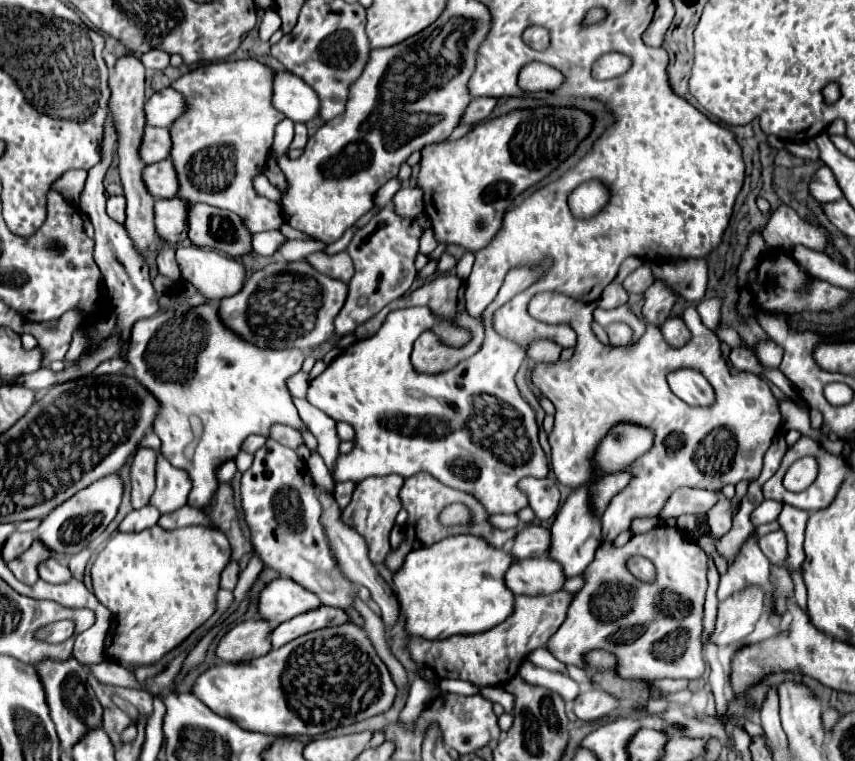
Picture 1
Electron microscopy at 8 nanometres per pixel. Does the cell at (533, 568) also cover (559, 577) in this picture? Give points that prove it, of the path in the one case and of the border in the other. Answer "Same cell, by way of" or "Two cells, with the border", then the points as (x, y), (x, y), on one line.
Same cell, by way of (546, 571)

